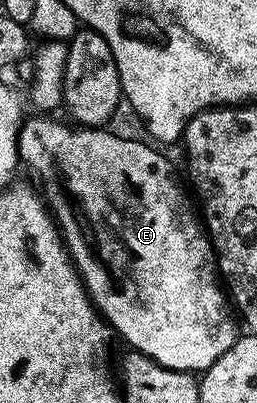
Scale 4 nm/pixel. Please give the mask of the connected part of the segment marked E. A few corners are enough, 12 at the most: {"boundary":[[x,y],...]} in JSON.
{"boundary":[[19,125],[109,329],[204,372],[240,336],[169,160]]}

